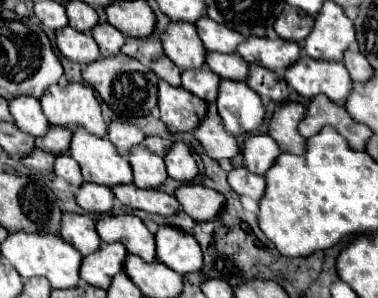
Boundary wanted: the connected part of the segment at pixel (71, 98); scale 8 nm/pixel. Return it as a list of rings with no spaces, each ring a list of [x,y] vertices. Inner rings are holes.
[[[72,82],[62,88],[60,84],[52,84],[40,98],[40,106],[50,124],[64,128],[82,126],[96,136],[106,136],[108,132],[100,102],[90,86]]]

